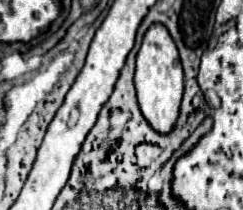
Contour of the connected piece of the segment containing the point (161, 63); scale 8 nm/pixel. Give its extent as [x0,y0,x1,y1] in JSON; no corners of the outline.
[135,23,183,133]

